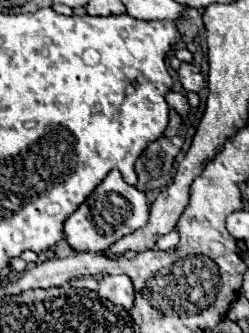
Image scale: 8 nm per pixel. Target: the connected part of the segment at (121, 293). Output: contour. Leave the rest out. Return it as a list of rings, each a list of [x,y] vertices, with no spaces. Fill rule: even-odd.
[[[106,275],[100,279],[98,283],[98,295],[116,303],[116,305],[122,305],[124,309],[130,309],[132,303],[134,303],[134,287],[132,287],[132,281],[128,275]]]

